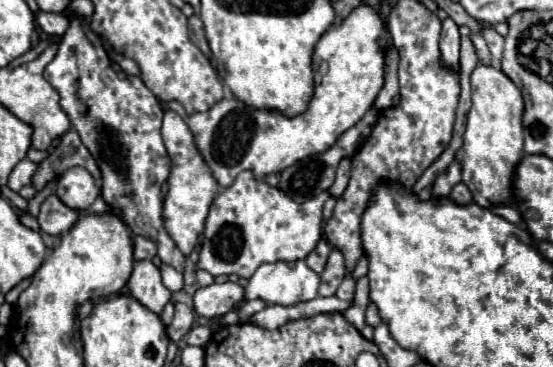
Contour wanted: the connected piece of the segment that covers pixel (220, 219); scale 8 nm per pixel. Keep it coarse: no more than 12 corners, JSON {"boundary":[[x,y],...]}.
{"boundary":[[242,171],[216,195],[196,267],[250,279],[306,259],[328,191],[296,203]]}

